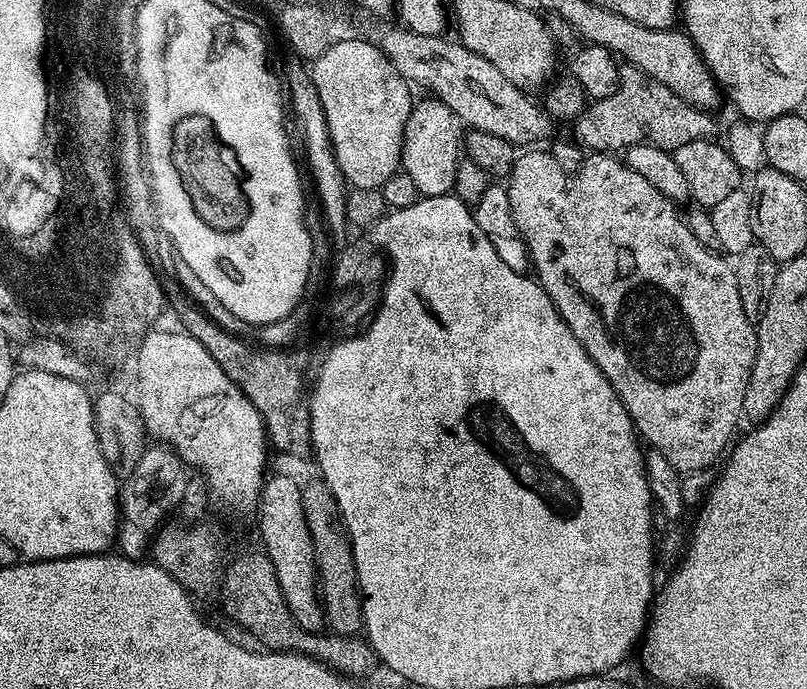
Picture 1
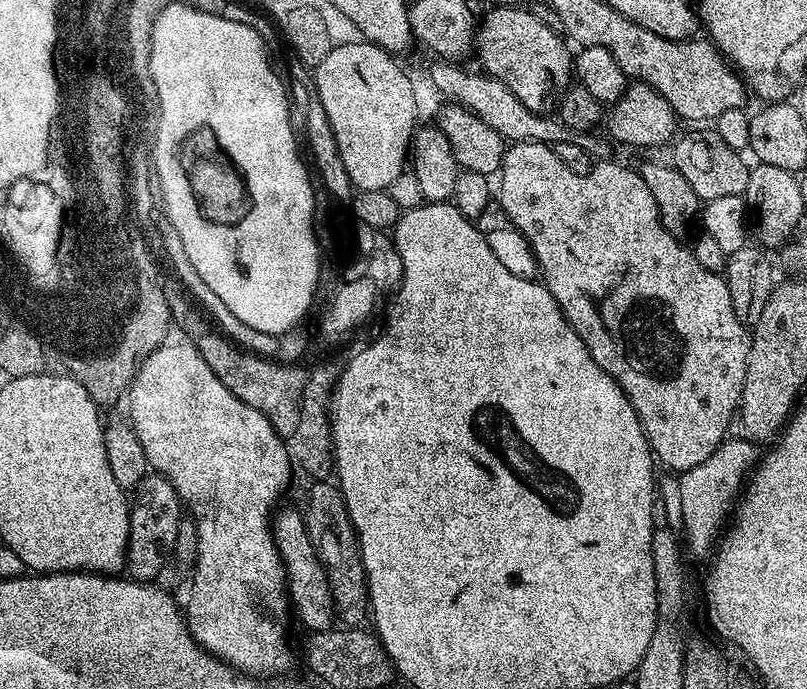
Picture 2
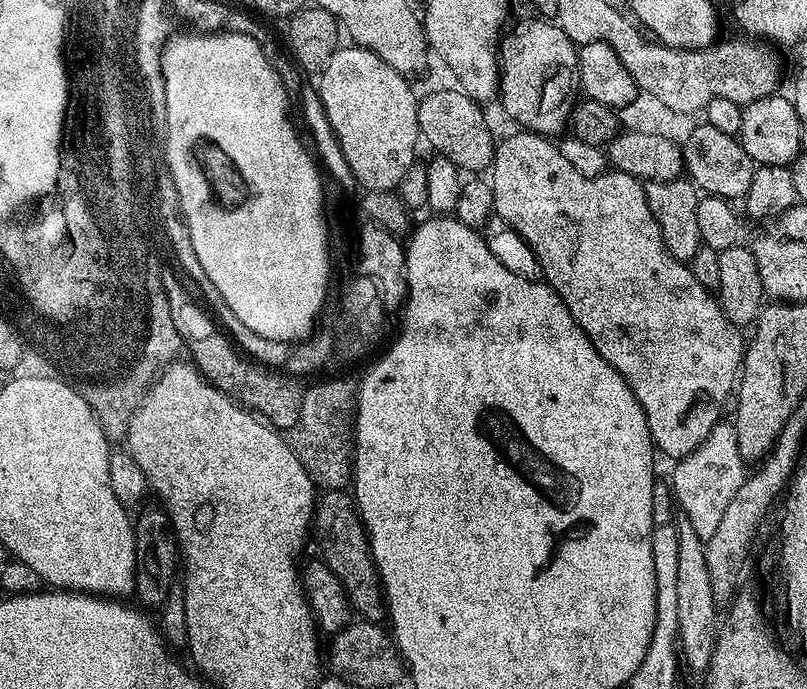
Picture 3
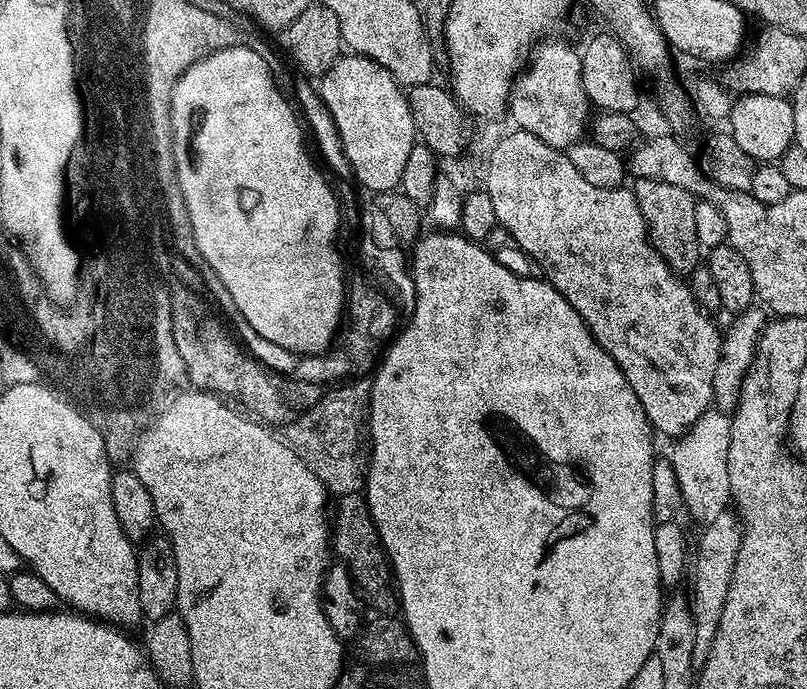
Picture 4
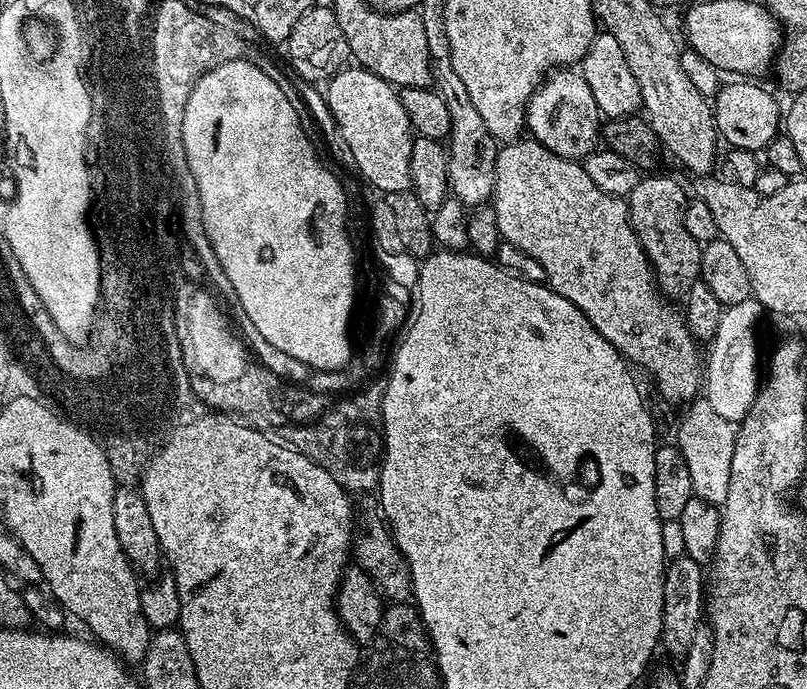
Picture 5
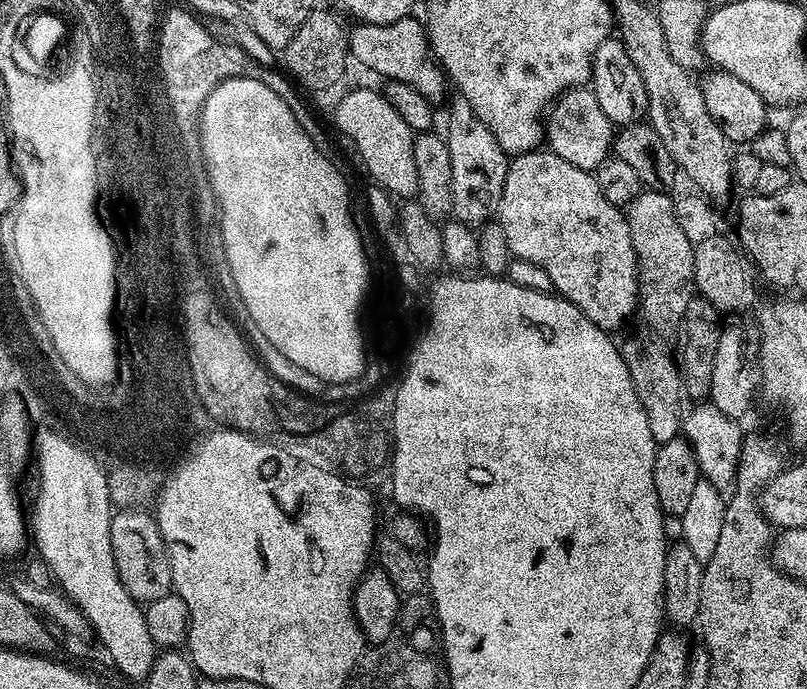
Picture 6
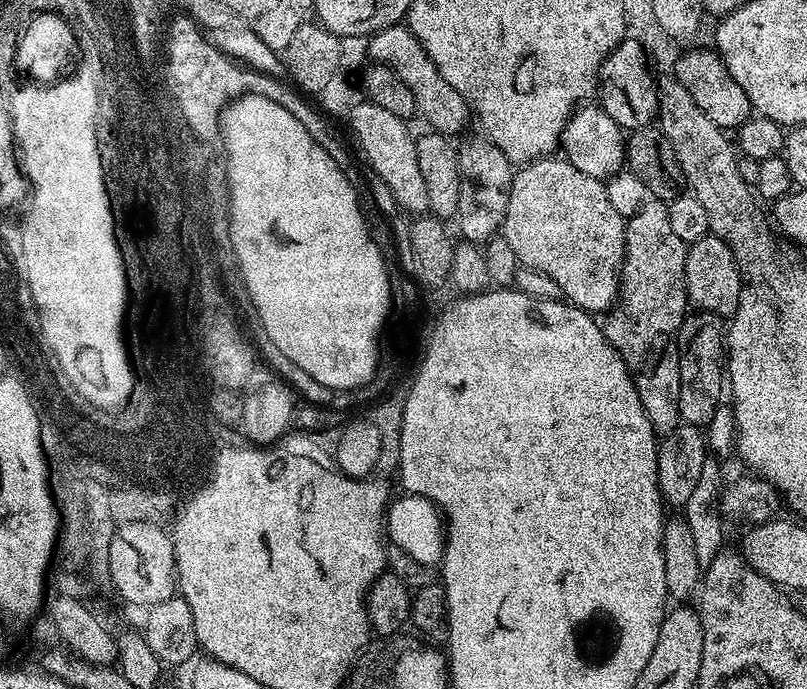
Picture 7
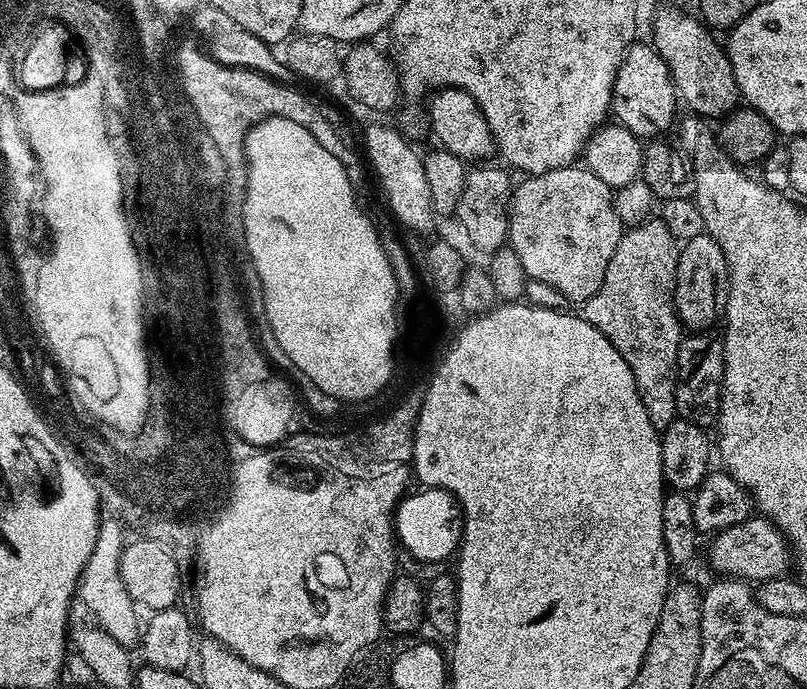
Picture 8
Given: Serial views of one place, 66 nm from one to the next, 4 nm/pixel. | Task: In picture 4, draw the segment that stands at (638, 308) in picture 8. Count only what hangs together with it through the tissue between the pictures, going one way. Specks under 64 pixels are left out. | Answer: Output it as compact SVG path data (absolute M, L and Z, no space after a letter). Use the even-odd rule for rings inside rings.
M637 179L631 189L636 196L638 210L642 210L642 218L648 227L648 240L659 250L660 256L672 267L672 271L677 274L691 274L695 268L701 267L702 249L698 234L694 234L696 197L669 182L654 180Z

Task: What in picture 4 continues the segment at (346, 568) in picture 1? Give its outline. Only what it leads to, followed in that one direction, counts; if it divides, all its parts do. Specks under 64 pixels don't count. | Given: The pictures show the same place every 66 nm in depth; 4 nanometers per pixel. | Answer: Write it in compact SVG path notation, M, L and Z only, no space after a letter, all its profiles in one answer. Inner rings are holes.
M360 492L346 494L335 501L334 515L330 520L330 548L339 563L350 566L356 573L356 578L364 585L365 592L368 592L373 603L379 604L380 608L392 608L388 556L380 544L380 535L376 532L367 502Z

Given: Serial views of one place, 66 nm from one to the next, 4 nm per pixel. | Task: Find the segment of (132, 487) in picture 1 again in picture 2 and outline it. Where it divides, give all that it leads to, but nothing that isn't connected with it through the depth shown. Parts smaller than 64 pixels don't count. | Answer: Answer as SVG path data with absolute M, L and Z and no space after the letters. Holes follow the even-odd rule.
M153 472L144 476L142 482L135 487L130 504L125 569L131 579L149 583L159 577L166 559L165 552L174 544L182 517L182 505L170 482Z

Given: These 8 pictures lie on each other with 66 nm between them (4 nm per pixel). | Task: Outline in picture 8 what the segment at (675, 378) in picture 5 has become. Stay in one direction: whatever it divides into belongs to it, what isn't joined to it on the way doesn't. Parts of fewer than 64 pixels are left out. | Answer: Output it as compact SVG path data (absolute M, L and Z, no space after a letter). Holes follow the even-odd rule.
M569 166L550 170L541 176L528 176L515 185L508 213L507 243L522 261L529 280L554 286L569 302L583 302L591 298L606 278L606 266L614 258L614 250L622 235L622 225L616 213L613 189L583 166Z

